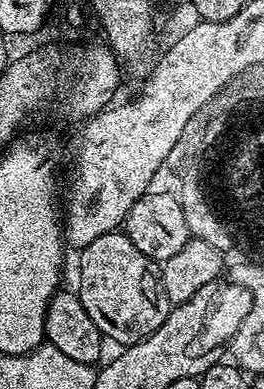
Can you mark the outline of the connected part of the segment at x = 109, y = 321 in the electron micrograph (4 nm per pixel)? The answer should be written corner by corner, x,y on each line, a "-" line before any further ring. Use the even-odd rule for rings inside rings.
115,231
100,235
100,239
92,239
88,247
84,247
78,256
78,286
76,292
80,303
84,303
84,311
88,311
88,319
96,323
103,338
107,342
115,341
118,347
134,345
137,341
143,341
150,337
160,323
170,313
172,308
168,295
164,295
162,286
162,274
159,266
144,251
136,248
136,243
126,237
125,232

